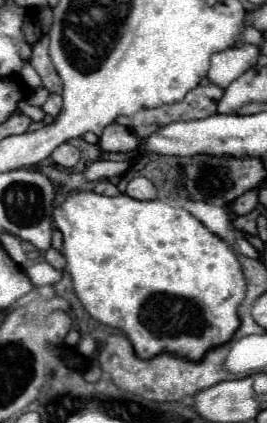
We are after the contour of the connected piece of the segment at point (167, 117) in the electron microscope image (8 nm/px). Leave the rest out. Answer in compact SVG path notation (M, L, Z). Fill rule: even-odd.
M199 84L195 90L191 90L181 102L159 106L153 110L141 110L133 116L135 126L167 126L177 120L195 120L195 118L207 118L217 112L217 102L223 96L223 88L217 84Z

